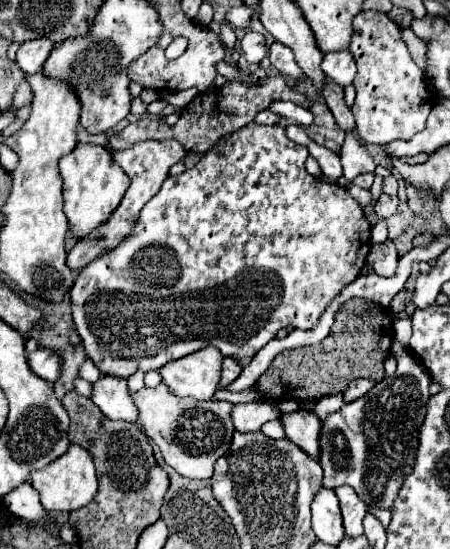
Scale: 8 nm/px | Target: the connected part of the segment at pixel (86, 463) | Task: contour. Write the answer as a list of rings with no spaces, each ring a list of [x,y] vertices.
[[[69,446],[69,450],[55,458],[51,464],[31,472],[31,484],[39,490],[41,504],[49,512],[73,512],[89,504],[97,494],[97,476],[93,460],[89,458],[89,452],[81,450],[79,446]]]

